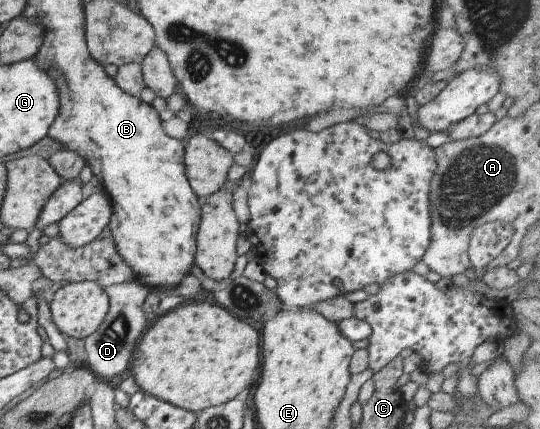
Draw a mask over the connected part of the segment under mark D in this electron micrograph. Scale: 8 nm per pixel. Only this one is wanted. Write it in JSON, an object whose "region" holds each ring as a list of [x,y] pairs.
{"region":[[[140,282],[111,284],[103,289],[109,297],[109,311],[99,326],[99,329],[85,338],[85,351],[87,351],[87,367],[99,379],[115,379],[125,369],[130,367],[133,351],[137,347],[141,335],[145,333],[147,319],[143,304],[152,290]]]}

